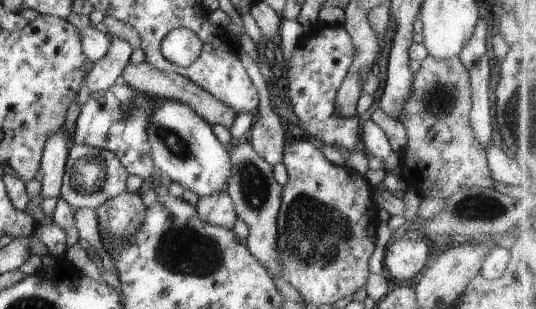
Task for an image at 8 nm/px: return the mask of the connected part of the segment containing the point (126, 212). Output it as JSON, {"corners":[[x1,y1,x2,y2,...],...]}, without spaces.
{"corners":[[127,190,112,199,108,199,96,209,99,218,101,241,115,246,114,238,124,243,134,236,142,226,147,215,147,208,139,192]]}

